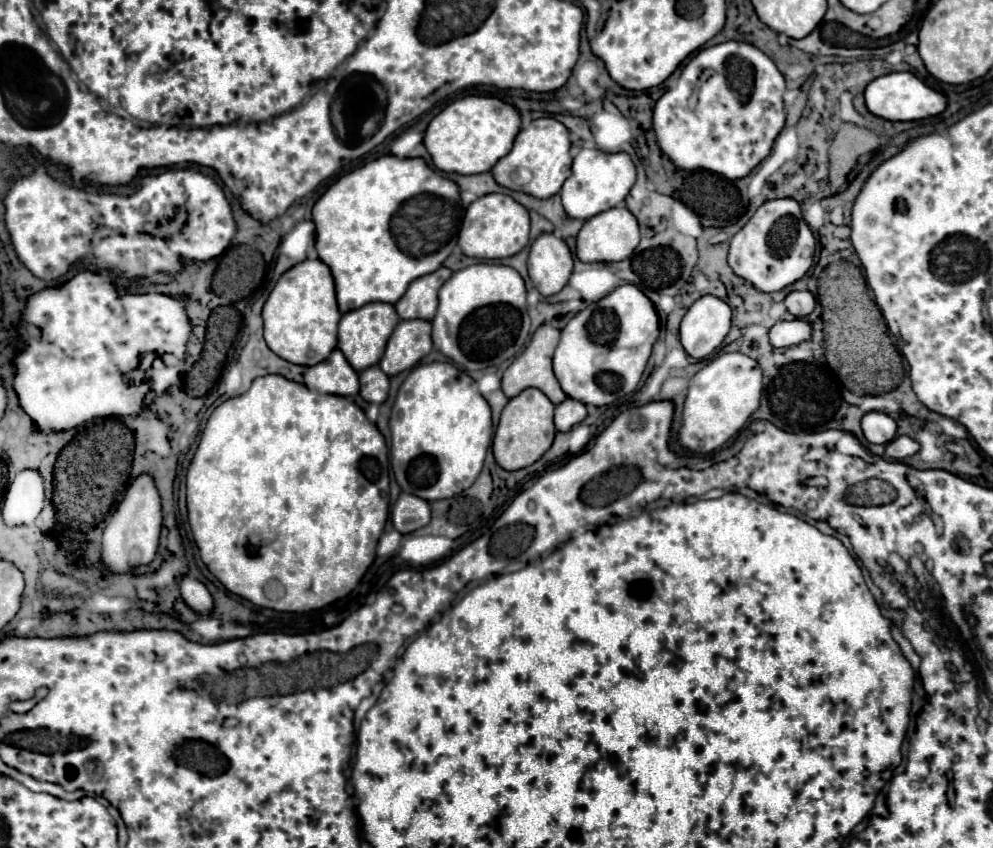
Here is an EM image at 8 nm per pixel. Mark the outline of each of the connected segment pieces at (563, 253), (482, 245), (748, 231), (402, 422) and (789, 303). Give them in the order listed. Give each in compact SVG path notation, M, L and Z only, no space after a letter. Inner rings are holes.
M545 232L531 244L527 266L533 286L543 296L551 296L567 284L573 270L573 258L565 240Z
M485 194L467 206L459 232L459 246L465 256L497 260L521 252L529 242L529 212L507 194Z
M793 198L769 200L731 238L728 264L733 272L751 282L761 292L777 292L803 278L813 264L815 238L801 216L801 206Z
M431 362L415 366L397 392L391 410L391 466L397 484L403 492L425 498L427 502L453 498L467 490L483 468L485 454L493 440L491 408L479 394L477 382L451 362Z
M793 290L785 298L785 306L795 318L809 316L813 312L815 304L817 304L817 300L809 290Z

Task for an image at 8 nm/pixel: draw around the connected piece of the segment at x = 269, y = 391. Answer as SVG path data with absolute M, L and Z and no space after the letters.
M279 374L255 378L251 388L243 396L225 400L209 416L207 426L201 434L201 442L187 472L187 508L189 524L199 546L201 560L229 592L253 602L255 606L279 612L309 612L323 608L339 598L345 598L359 584L359 580L363 578L363 574L375 558L375 548L390 513L389 458L385 438L373 422L369 424L365 412L345 396L319 394L309 390L305 384L281 378Z

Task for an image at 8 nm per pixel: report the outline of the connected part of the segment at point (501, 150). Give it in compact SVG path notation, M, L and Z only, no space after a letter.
M463 96L429 122L423 144L439 170L481 174L489 172L495 162L513 148L513 140L519 130L521 114L513 104L507 104L495 96Z

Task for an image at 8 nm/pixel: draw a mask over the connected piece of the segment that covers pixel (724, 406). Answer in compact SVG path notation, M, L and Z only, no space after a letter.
M729 352L721 354L703 366L695 376L693 384L689 386L685 408L683 408L683 426L679 430L681 444L693 452L709 454L721 448L731 436L735 436L749 416L759 408L761 388L763 388L763 372L757 360Z

